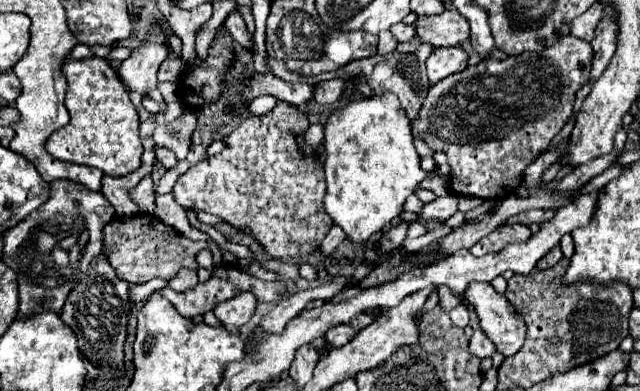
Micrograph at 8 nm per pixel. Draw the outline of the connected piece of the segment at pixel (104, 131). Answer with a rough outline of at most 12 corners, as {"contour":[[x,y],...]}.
{"contour":[[100,57],[68,61],[60,161],[124,177],[144,151],[140,117]]}

